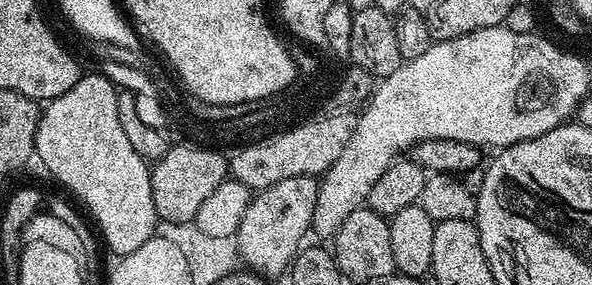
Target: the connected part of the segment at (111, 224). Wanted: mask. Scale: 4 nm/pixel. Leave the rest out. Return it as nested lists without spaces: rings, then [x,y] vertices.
[[[95,74],[95,76],[79,75],[76,86],[72,86],[72,90],[64,90],[64,94],[60,94],[56,99],[49,101],[42,108],[42,117],[38,123],[36,130],[36,142],[34,143],[34,151],[37,159],[42,159],[42,164],[67,188],[70,192],[75,192],[82,199],[81,207],[90,211],[89,219],[98,223],[98,228],[102,231],[102,240],[111,248],[113,255],[119,257],[122,254],[131,253],[137,250],[139,246],[144,246],[144,242],[148,242],[150,237],[155,235],[155,228],[158,225],[158,215],[156,214],[156,206],[152,202],[152,182],[150,181],[150,168],[147,161],[142,159],[140,154],[136,154],[136,150],[132,150],[132,142],[128,142],[127,136],[124,135],[124,126],[120,126],[120,110],[118,109],[118,93],[119,89],[114,83],[104,75]]]

